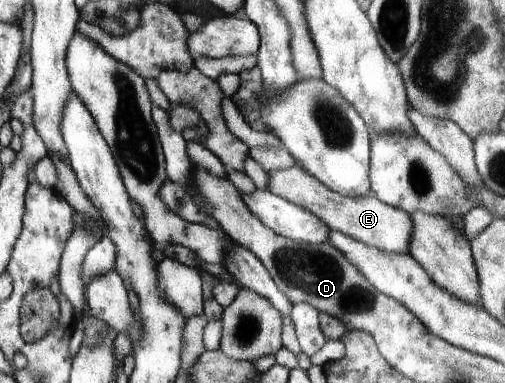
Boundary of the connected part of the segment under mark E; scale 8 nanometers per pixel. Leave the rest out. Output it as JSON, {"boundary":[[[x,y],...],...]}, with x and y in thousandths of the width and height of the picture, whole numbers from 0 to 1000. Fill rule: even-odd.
{"boundary":[[[590,428],[558,446],[539,446],[535,460],[537,504],[566,520],[630,564],[655,601],[677,606],[697,624],[768,661],[808,661],[814,650],[814,619],[820,603],[820,577],[814,564],[790,543],[758,530],[739,504],[729,514],[693,517],[655,499],[634,478],[624,460],[608,452]]]}

